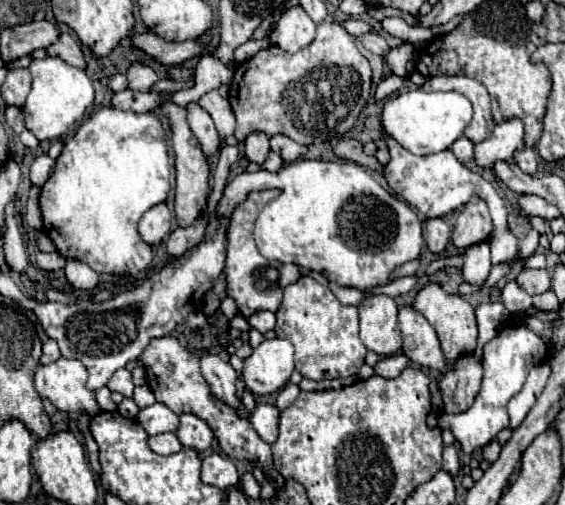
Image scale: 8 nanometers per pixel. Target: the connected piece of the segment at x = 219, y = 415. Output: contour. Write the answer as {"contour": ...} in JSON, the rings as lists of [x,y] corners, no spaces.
{"contour":[[[163,336],[163,338],[153,338],[139,358],[141,358],[141,364],[147,372],[147,384],[153,390],[157,402],[163,402],[175,414],[189,414],[191,412],[191,414],[199,416],[201,420],[205,420],[211,426],[211,430],[215,432],[215,438],[219,440],[221,450],[229,458],[259,460],[259,466],[263,468],[263,472],[267,472],[267,476],[275,478],[277,486],[283,484],[283,476],[277,472],[277,468],[273,464],[269,444],[265,444],[259,438],[259,434],[255,432],[255,428],[251,426],[251,422],[247,418],[237,416],[235,410],[231,410],[231,406],[227,406],[225,402],[219,402],[219,398],[215,398],[211,394],[211,388],[207,386],[207,382],[199,370],[199,354],[197,352],[181,346],[179,340],[173,336]]]}

